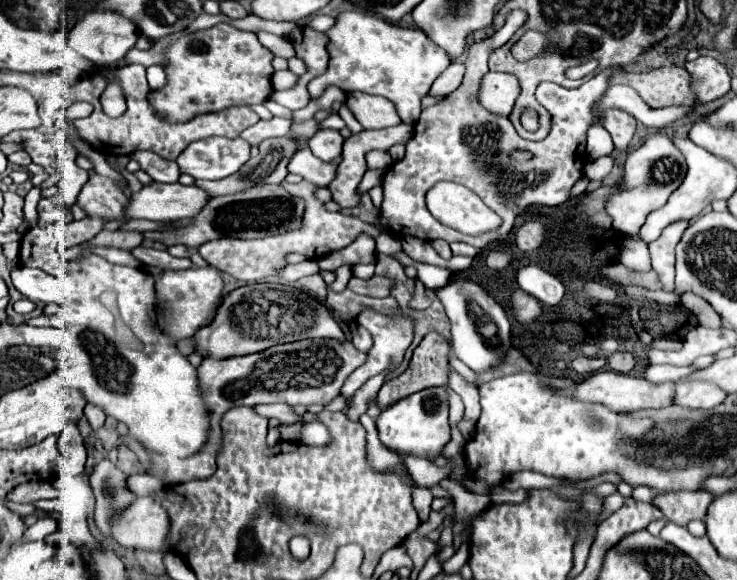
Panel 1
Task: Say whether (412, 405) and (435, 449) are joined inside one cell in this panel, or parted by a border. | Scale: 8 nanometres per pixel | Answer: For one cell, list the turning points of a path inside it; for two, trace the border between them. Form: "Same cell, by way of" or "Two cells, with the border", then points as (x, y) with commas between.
Same cell, by way of (421, 429)

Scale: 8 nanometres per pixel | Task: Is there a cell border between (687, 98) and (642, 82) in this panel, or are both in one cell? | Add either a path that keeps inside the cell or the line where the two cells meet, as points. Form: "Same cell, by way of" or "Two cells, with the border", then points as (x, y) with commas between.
Same cell, by way of (664, 88)

